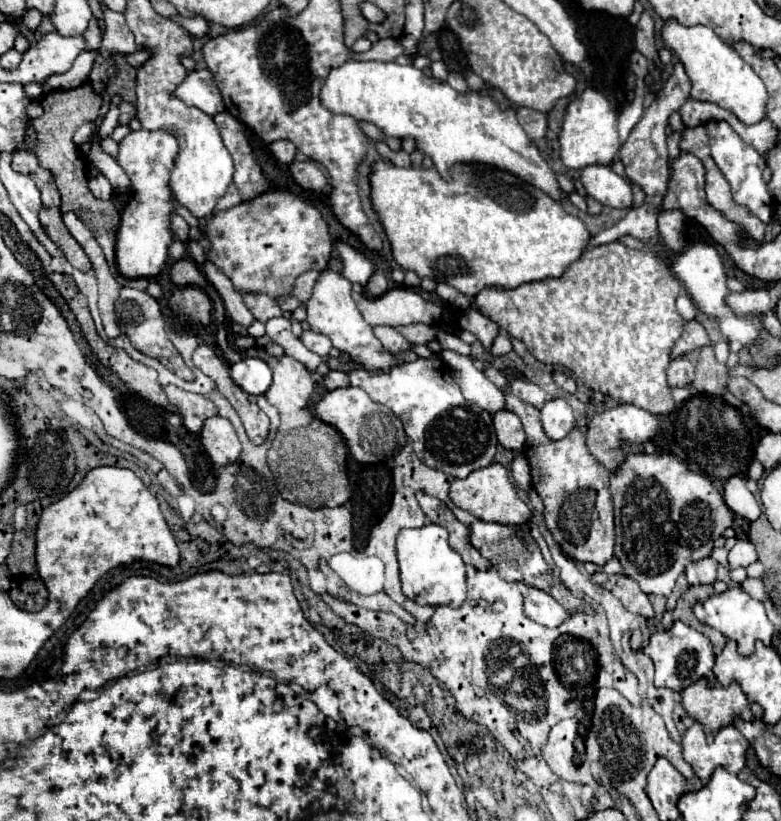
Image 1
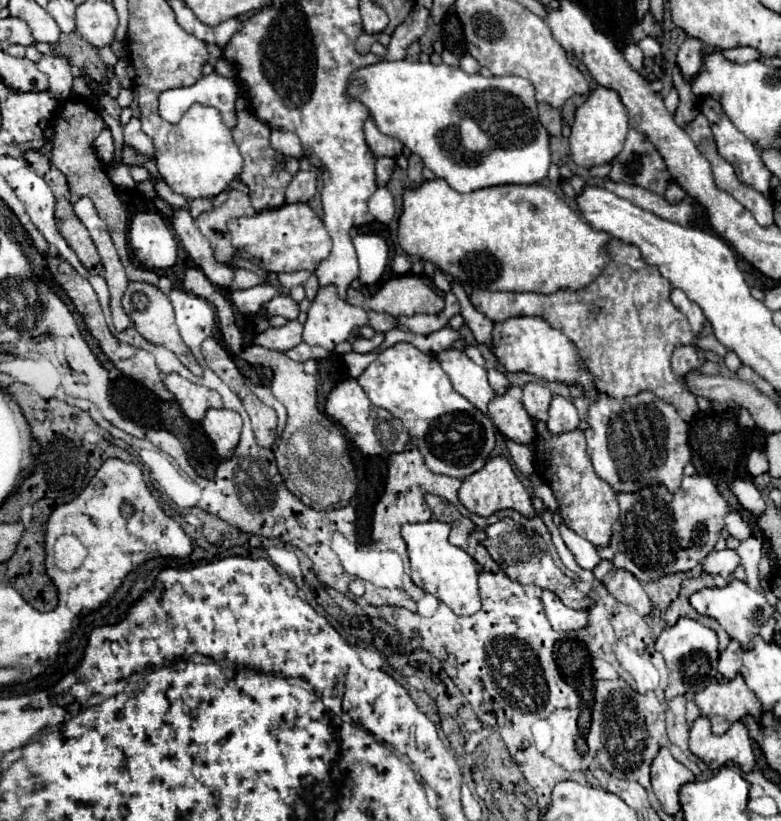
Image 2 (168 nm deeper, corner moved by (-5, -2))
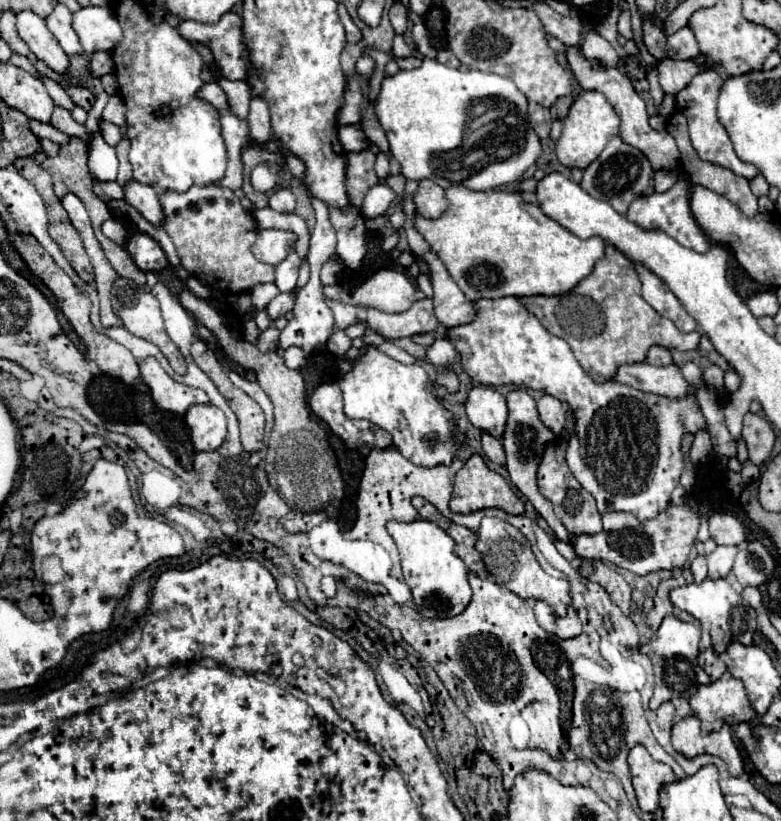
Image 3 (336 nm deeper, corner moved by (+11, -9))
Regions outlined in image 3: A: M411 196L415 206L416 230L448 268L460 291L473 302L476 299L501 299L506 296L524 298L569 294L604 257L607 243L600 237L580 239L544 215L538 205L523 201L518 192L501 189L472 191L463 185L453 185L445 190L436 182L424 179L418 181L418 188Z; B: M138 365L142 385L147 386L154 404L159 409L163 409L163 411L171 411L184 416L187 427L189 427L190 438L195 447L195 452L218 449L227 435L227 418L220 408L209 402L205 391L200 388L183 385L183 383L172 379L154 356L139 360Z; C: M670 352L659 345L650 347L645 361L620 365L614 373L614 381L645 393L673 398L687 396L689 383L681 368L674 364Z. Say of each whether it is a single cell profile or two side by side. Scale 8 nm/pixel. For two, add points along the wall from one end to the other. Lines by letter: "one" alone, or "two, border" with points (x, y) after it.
A: two, border (445, 190), (444, 193), (448, 205), (439, 216), (427, 218), (420, 214), (416, 215)
B: two, border (209, 402), (192, 404), (185, 411), (184, 415)
C: two, border (645, 362), (655, 365), (673, 364)

